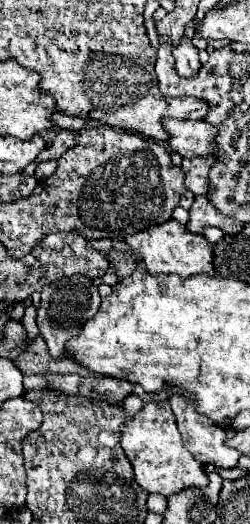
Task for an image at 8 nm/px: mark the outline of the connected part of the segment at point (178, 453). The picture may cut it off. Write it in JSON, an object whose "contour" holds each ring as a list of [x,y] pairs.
{"contour":[[[169,401],[145,403],[143,409],[121,427],[121,447],[135,469],[135,481],[149,493],[169,497],[187,487],[207,485],[207,473],[203,471],[203,465],[181,443]]]}

